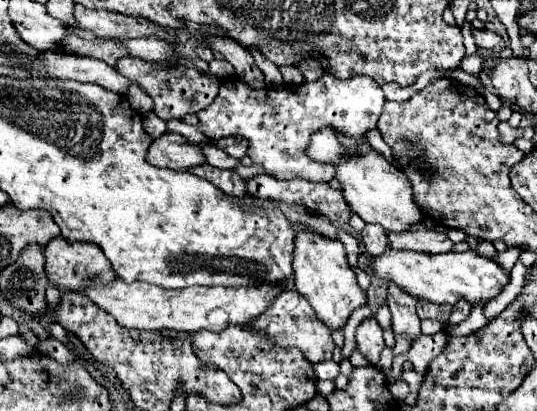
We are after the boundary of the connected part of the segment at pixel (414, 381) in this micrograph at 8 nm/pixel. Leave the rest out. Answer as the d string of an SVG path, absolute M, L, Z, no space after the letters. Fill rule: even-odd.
M404 372L404 374L402 374L402 380L410 386L412 392L418 392L420 386L422 386L424 374L422 374L422 372Z

